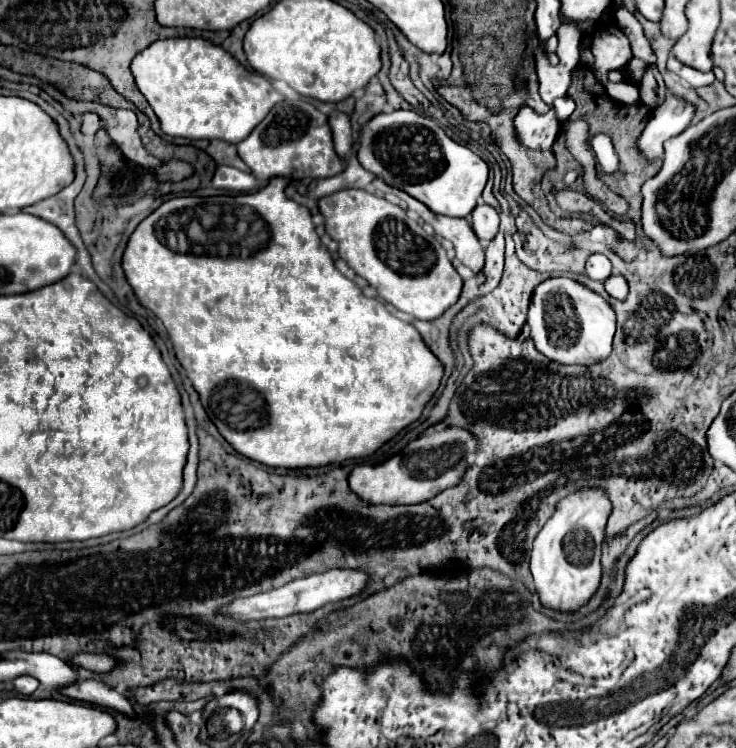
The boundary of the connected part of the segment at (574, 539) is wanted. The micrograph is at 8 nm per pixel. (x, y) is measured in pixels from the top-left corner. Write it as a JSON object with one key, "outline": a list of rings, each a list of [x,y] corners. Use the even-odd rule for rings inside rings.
{"outline":[[[601,486],[575,490],[557,502],[553,516],[537,534],[531,550],[531,574],[545,608],[577,610],[595,594],[601,580],[599,558],[611,506],[609,494]]]}

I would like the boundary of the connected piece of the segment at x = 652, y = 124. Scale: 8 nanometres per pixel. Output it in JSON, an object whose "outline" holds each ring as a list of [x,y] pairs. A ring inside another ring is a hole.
{"outline":[[[667,92],[667,98],[661,106],[651,114],[645,130],[637,138],[637,150],[643,154],[647,162],[655,162],[663,158],[663,144],[681,134],[691,122],[693,106],[675,98]]]}

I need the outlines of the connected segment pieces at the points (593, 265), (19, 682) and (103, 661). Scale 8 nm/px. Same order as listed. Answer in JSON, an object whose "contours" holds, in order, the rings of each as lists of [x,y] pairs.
{"contours":[[[[593,254],[589,260],[587,260],[587,276],[591,280],[599,280],[599,282],[605,282],[609,278],[609,274],[613,274],[613,266],[611,262],[607,260],[607,256],[603,254]]],[[[19,676],[19,678],[13,680],[13,686],[15,686],[15,690],[17,690],[19,694],[31,696],[31,694],[39,688],[39,680],[35,680],[35,678],[31,678],[31,676]]],[[[79,654],[79,656],[73,656],[71,662],[93,672],[109,672],[117,666],[117,660],[107,654]]]]}

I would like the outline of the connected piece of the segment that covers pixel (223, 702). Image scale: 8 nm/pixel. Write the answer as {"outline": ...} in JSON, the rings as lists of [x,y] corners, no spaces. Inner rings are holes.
{"outline":[[[231,692],[231,694],[225,694],[221,698],[211,700],[203,709],[203,722],[216,708],[237,708],[245,718],[245,732],[249,732],[253,728],[253,724],[257,722],[257,716],[259,716],[257,700],[249,694],[243,694],[243,692]]]}

